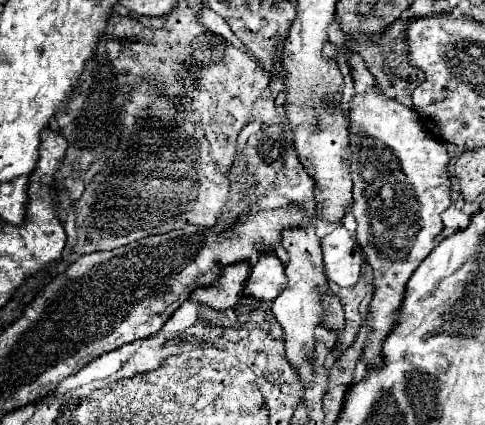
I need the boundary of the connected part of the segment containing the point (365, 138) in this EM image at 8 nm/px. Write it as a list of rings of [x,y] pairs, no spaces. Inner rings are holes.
[[[348,48],[346,64],[350,66],[352,80],[354,80],[354,96],[348,102],[350,148],[352,148],[350,170],[352,170],[352,180],[354,180],[352,214],[356,216],[356,222],[358,222],[356,238],[362,246],[366,262],[372,266],[372,286],[374,286],[374,294],[368,306],[370,332],[364,342],[362,356],[368,368],[380,368],[384,362],[382,340],[386,340],[386,336],[398,322],[396,314],[402,308],[402,298],[406,294],[408,278],[434,248],[434,240],[444,228],[440,214],[452,204],[450,172],[448,172],[450,156],[446,152],[444,142],[436,140],[424,128],[424,124],[420,124],[420,116],[412,108],[406,108],[404,104],[390,100],[384,94],[376,94],[376,80],[366,68],[366,62],[362,60],[362,56],[358,56],[356,52]]]

